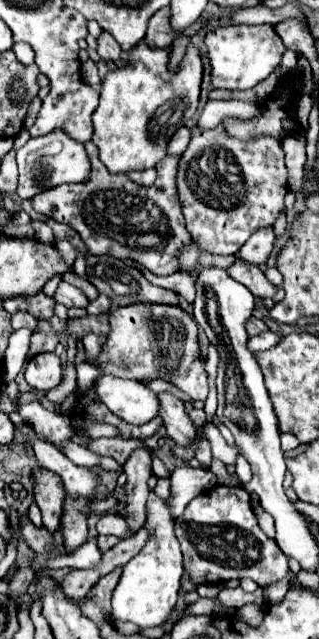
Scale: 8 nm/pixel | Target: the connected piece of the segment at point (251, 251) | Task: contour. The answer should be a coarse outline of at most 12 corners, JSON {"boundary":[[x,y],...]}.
{"boundary":[[257,230],[239,256],[261,266],[271,254],[275,232]]}

